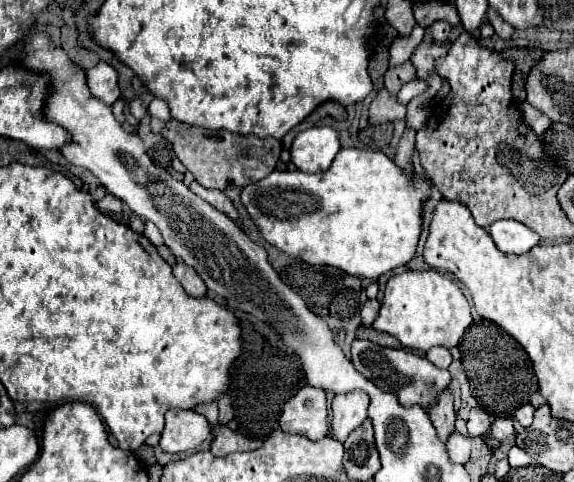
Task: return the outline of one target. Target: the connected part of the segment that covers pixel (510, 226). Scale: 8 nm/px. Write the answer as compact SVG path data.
M513 219L495 221L489 227L489 233L497 249L511 255L527 253L539 243L539 235L535 231L531 231L529 227L523 227L519 221L513 221Z

